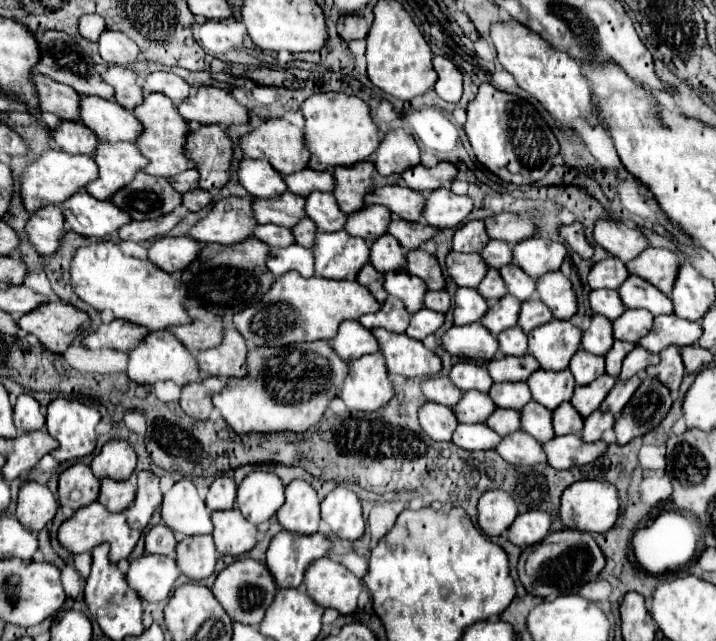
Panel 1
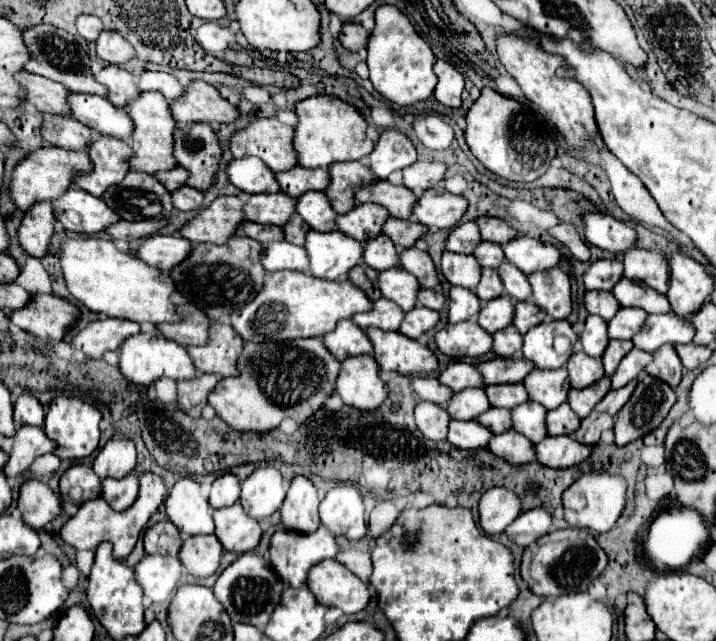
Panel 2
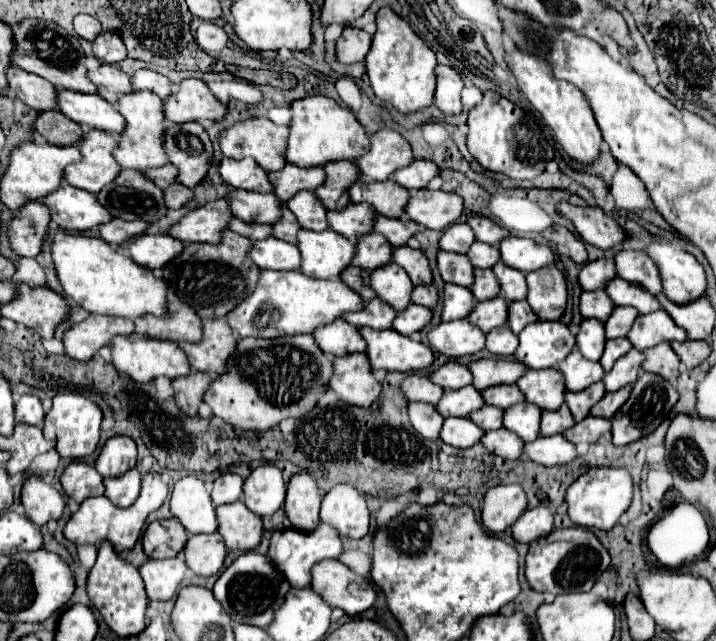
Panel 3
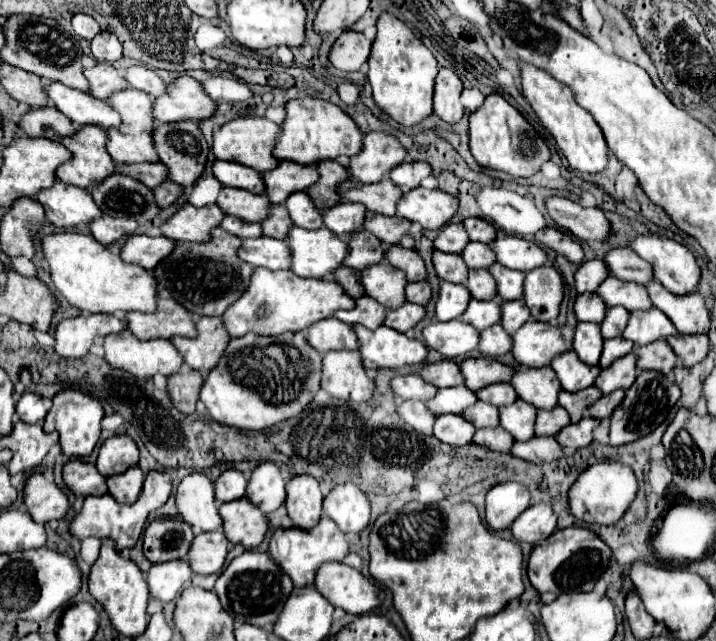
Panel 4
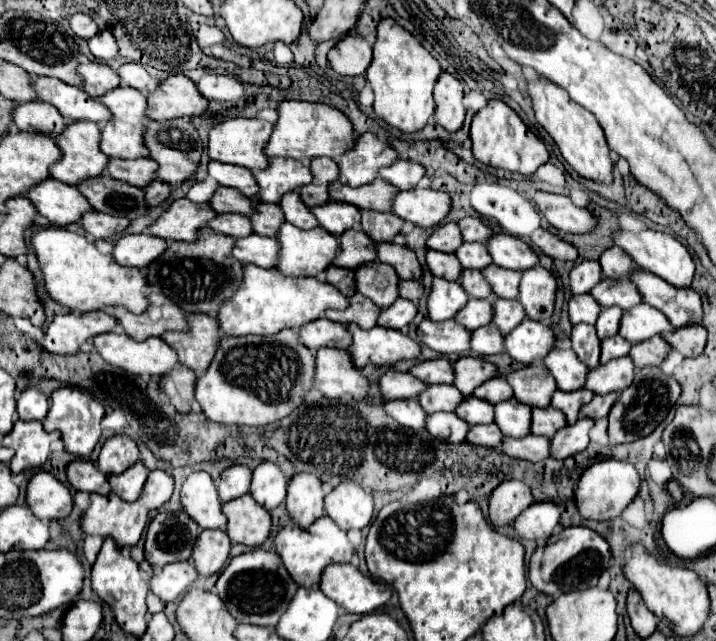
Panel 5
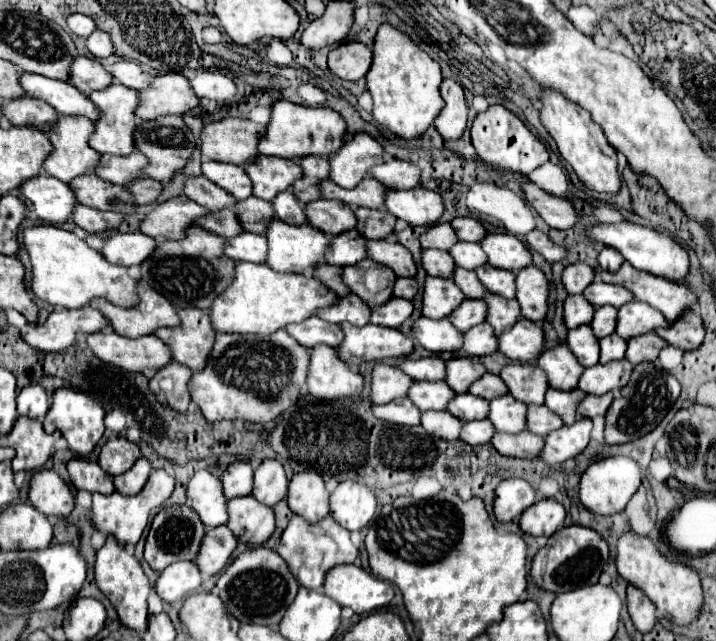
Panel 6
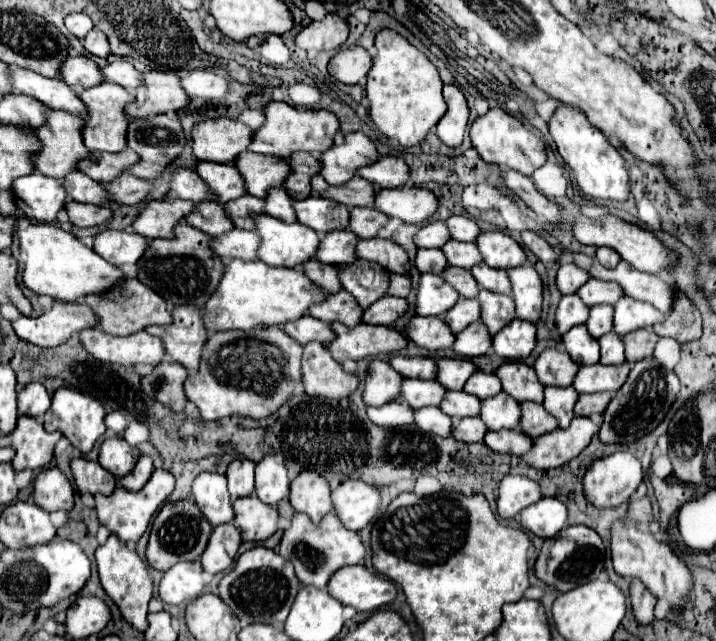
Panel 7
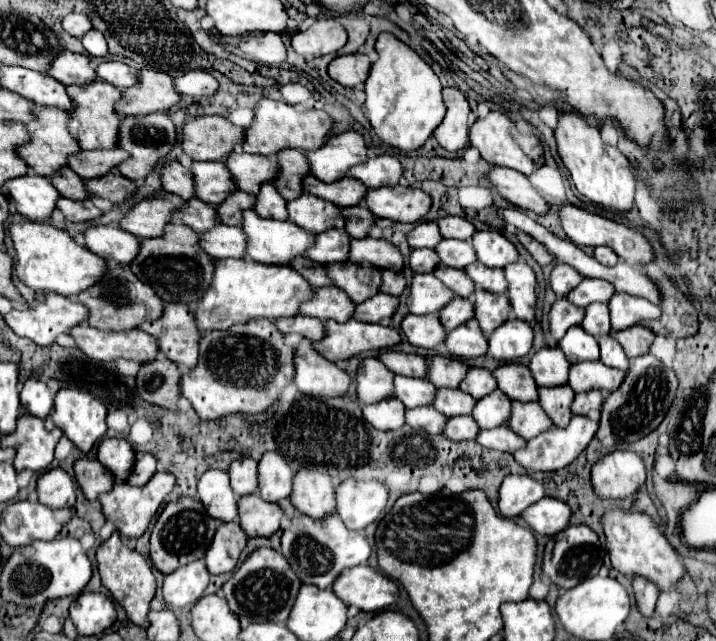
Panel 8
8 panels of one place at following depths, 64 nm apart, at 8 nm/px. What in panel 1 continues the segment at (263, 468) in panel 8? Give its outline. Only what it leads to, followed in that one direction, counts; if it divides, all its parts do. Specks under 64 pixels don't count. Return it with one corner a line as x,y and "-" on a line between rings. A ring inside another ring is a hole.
254,470
240,484
236,506
246,520
262,524
270,520
284,504
284,484
274,472

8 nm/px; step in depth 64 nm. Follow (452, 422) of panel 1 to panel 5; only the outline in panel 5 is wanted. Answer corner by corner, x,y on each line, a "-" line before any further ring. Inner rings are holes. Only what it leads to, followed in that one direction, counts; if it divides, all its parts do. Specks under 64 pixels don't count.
392,400
386,402
388,414
398,422
404,424
406,428
414,428
414,430
422,430
426,428
426,412
424,408
418,404
418,400

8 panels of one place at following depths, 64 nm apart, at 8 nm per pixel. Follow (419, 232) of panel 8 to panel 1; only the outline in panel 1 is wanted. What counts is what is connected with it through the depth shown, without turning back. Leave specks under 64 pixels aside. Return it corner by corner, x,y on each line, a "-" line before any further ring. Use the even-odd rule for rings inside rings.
472,220
458,228
454,234
452,248
456,252
482,252
484,246
490,242
484,220

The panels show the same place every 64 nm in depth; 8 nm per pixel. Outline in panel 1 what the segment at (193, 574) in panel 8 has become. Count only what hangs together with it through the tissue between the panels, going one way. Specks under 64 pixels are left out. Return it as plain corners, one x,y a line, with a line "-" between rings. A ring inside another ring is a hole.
142,554
128,564
126,582
132,590
136,590
140,600
162,602
170,596
178,574
180,570
172,556

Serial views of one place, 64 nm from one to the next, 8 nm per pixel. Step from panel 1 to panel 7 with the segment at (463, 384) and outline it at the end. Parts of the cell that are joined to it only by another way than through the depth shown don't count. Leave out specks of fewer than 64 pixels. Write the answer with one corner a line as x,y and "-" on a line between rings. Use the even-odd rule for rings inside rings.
394,354
390,358
390,366
396,368
404,378
422,378
422,380
436,380
438,374
438,366
436,360
432,358
408,358
408,356
400,356

